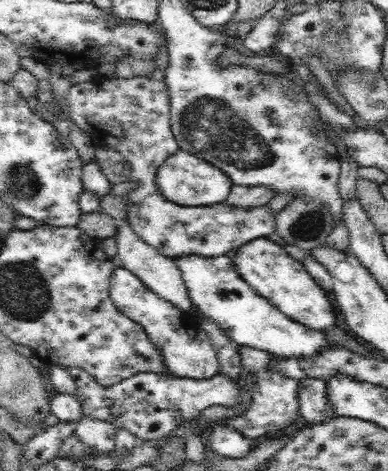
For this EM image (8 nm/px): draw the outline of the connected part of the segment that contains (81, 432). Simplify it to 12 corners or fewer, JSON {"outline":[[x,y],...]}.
{"outline":[[83,416],[75,433],[81,443],[113,453],[117,427]]}

